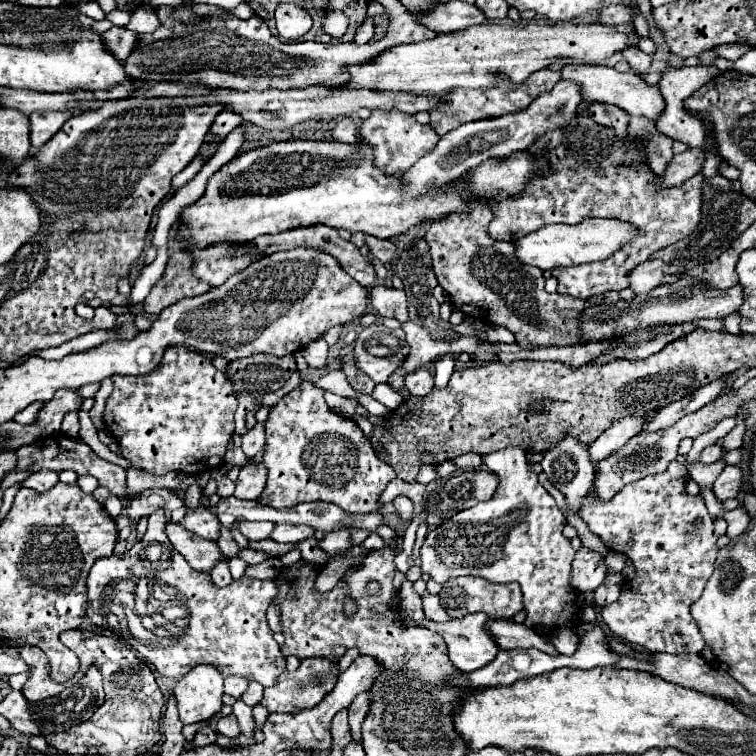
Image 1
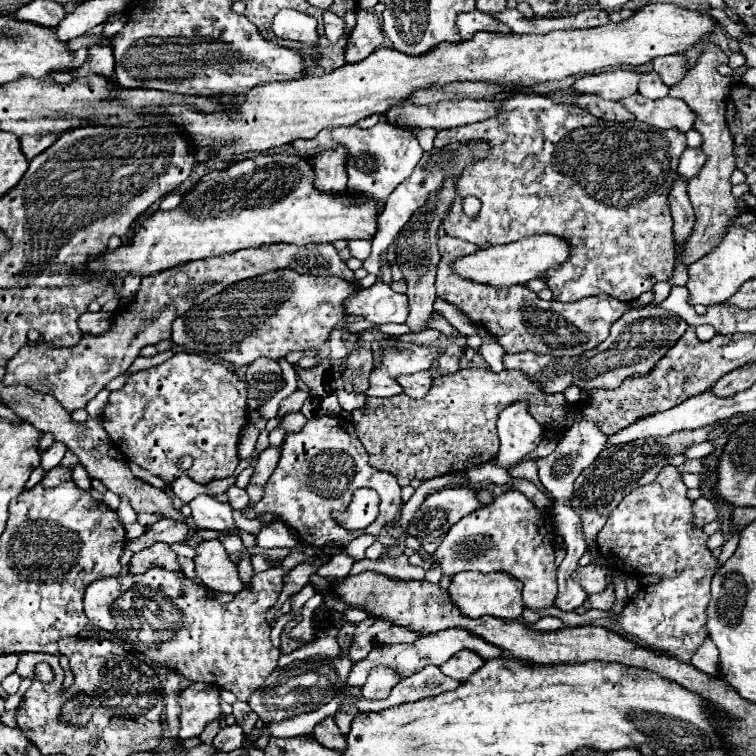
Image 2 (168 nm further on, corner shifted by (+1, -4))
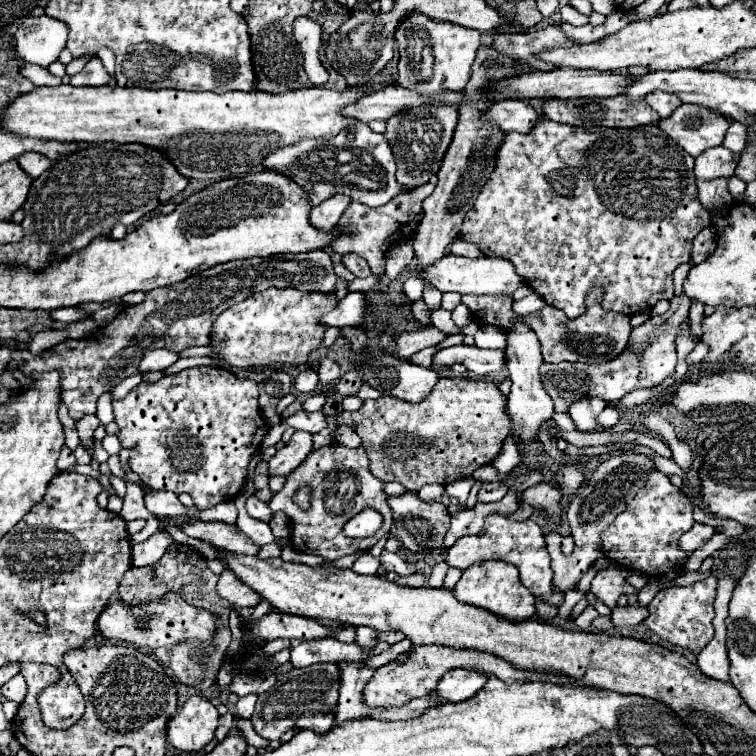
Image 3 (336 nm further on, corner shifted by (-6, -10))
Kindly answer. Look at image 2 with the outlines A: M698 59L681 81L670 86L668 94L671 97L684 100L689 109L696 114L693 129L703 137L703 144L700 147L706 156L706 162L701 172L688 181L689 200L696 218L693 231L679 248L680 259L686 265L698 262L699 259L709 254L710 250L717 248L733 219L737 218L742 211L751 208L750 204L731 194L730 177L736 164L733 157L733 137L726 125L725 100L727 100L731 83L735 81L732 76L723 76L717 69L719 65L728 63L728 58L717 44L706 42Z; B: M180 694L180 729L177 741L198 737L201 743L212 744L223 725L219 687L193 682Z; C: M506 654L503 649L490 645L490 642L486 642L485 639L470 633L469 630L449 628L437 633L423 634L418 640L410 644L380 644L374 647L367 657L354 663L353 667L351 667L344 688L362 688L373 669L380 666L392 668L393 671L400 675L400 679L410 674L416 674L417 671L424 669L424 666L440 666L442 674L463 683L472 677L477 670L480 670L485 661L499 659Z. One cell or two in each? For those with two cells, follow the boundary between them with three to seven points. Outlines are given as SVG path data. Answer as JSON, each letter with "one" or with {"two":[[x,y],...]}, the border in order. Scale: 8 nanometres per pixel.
{"A":"one","B":{"two":[[220,720],[211,721],[200,732],[198,737]]},"C":{"two":[[486,660],[476,651],[465,648],[460,649],[449,657],[440,667]]}}

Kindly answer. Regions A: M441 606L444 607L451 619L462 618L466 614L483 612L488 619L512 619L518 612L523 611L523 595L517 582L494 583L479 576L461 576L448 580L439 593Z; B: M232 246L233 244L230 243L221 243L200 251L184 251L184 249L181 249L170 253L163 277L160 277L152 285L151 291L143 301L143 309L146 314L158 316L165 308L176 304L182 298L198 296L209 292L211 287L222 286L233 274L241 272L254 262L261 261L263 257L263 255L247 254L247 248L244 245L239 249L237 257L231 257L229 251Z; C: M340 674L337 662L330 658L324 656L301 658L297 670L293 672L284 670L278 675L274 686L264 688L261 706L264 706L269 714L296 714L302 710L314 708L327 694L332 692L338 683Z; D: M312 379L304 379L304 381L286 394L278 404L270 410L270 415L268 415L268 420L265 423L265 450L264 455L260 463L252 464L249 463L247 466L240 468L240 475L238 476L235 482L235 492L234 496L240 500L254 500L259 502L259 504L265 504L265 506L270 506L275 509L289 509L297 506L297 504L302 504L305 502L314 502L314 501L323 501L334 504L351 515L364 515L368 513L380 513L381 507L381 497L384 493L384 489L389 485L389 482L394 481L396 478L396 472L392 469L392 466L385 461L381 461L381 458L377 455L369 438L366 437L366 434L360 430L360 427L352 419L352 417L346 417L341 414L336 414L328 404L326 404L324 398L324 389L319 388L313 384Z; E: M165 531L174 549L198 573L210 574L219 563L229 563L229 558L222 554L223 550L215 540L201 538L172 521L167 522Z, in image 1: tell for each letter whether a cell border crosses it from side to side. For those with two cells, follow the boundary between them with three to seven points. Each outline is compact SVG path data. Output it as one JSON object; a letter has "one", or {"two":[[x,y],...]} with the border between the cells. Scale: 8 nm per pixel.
{"A":"one","B":{"two":[[189,251],[194,261],[192,272],[211,286]]},"C":"one","D":{"two":[[261,460],[267,470],[266,483],[259,496],[254,500]]},"E":"one"}

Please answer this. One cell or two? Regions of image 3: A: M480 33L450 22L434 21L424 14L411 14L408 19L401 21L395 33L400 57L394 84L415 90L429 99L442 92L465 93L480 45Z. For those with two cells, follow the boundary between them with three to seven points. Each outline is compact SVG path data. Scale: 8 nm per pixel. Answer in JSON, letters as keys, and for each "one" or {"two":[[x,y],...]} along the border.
{"A":"one"}

